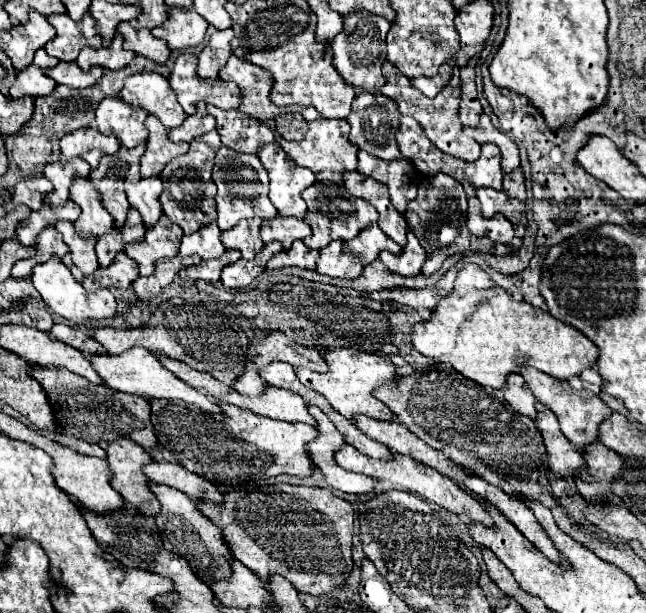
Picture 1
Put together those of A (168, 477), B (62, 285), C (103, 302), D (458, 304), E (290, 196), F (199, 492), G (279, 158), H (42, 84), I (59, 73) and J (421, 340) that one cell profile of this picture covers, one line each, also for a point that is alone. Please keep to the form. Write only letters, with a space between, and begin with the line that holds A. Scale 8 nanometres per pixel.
A F
B C
D J
E G
H
I

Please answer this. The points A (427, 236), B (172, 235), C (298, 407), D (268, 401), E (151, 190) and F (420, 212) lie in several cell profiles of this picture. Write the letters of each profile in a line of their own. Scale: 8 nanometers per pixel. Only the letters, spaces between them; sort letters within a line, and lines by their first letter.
A F
B
C D
E

